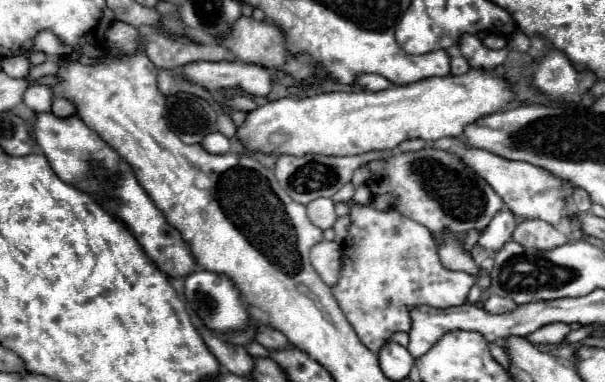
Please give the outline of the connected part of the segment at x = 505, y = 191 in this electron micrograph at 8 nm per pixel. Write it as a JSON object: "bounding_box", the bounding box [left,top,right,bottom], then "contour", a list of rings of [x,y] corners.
{"bounding_box":[448,138,572,226],"contour":[[[460,138],[452,140],[452,146],[448,152],[454,152],[454,156],[458,156],[468,168],[474,168],[474,172],[478,172],[478,176],[482,176],[494,188],[494,192],[498,192],[504,204],[520,220],[538,218],[552,226],[558,226],[560,220],[564,218],[566,198],[572,194],[572,186],[564,186],[564,182],[558,176],[550,174],[548,170],[526,164],[526,162],[506,160],[502,156],[494,156],[492,152],[482,152],[480,148],[466,148],[466,144],[462,144]]]}

